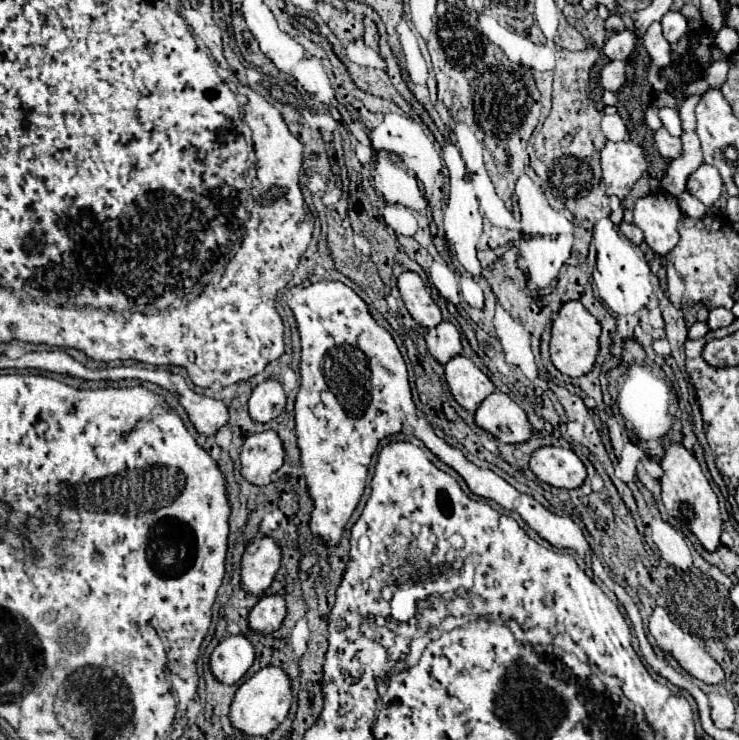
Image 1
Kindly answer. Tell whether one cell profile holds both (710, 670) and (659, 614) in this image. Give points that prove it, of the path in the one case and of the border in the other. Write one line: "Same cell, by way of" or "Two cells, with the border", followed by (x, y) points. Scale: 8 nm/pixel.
Same cell, by way of (680, 646)

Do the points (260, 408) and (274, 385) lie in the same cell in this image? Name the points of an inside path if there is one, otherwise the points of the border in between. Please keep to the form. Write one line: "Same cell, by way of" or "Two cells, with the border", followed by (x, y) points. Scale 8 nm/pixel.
Same cell, by way of (266, 397)

